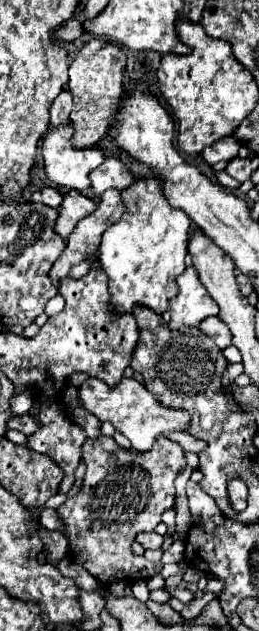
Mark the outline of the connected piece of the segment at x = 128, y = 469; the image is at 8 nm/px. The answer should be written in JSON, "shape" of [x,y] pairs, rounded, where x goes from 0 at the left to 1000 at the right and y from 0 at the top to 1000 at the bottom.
{"shape":[[[382,691],[375,697],[336,697],[320,704],[320,732],[336,739],[313,780],[290,789],[259,789],[243,802],[220,805],[228,821],[251,827],[243,846],[266,853],[266,884],[320,897],[344,910],[359,910],[382,922],[421,926],[436,919],[568,919],[614,910],[622,894],[568,894],[552,881],[521,881],[506,875],[506,859],[521,859],[521,846],[544,840],[598,840],[622,827],[637,808],[676,799],[676,758],[722,739],[707,710],[645,694],[606,694],[606,704],[575,716],[475,713],[452,707],[436,694]]]}

